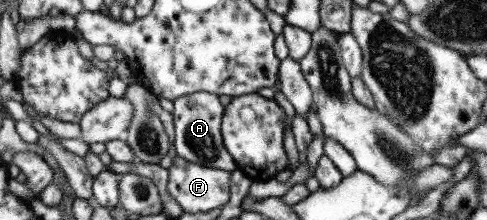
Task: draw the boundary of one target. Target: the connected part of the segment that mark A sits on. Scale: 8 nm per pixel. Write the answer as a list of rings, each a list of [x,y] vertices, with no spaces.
[[[197,92],[177,97],[173,101],[172,119],[174,129],[175,155],[206,167],[223,169],[231,172],[235,169],[234,159],[224,149],[220,124],[224,106],[221,105],[218,96],[207,93]]]

